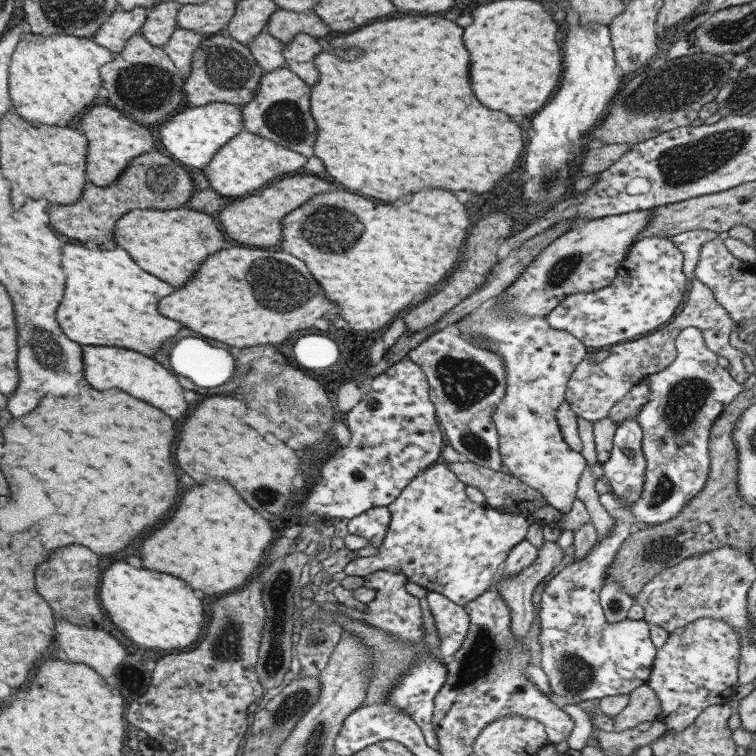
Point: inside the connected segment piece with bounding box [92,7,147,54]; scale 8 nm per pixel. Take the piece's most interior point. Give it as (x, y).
(113, 34)

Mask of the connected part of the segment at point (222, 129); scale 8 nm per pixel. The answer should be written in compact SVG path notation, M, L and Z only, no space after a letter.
M211 102L197 107L187 105L168 117L160 128L157 128L159 136L156 144L182 165L204 170L216 151L242 129L243 118L241 107L238 105L225 102Z

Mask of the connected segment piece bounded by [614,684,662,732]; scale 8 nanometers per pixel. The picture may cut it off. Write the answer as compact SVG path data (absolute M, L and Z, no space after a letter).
M647 684L639 686L630 693L628 705L614 718L614 730L630 730L641 722L654 721L660 718L662 707L660 699Z

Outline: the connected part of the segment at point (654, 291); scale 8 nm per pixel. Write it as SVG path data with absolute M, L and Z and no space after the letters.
M644 238L629 248L620 274L608 287L567 296L545 319L552 328L569 332L588 348L610 348L668 324L682 307L688 287L683 254L670 238Z

